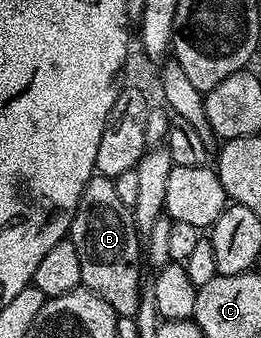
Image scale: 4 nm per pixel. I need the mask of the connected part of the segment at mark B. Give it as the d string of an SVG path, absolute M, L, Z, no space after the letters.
M95 175L84 187L68 240L75 245L80 259L81 284L104 299L119 317L135 318L144 284L144 245L134 221L133 208L116 195L116 187L109 176Z

